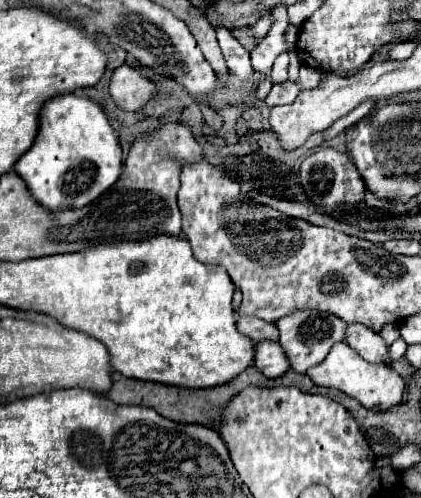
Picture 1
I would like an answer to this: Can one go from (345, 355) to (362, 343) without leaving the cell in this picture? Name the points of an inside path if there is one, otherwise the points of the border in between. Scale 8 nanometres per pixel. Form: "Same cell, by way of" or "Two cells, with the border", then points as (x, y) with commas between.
Two cells, with the border (346, 342), (366, 361), (391, 366)

